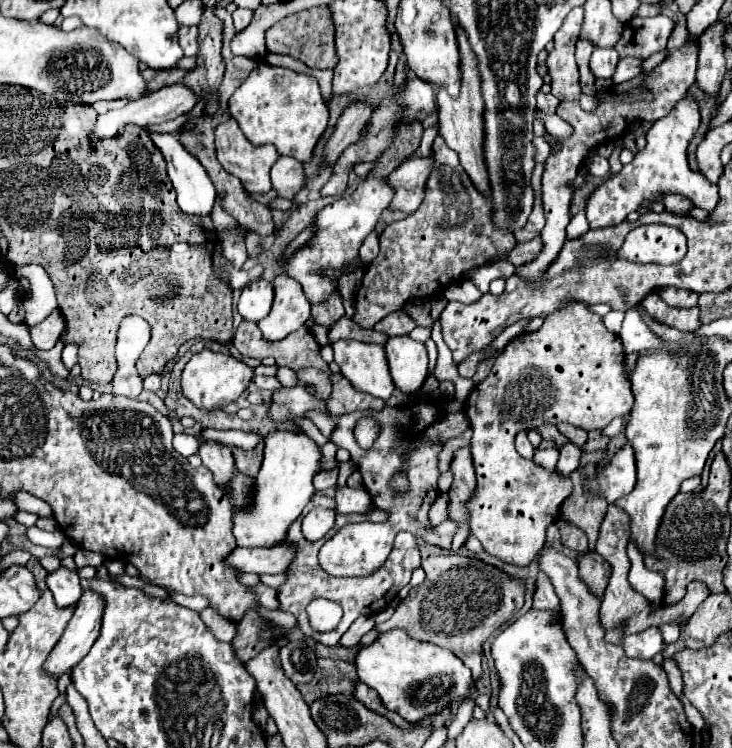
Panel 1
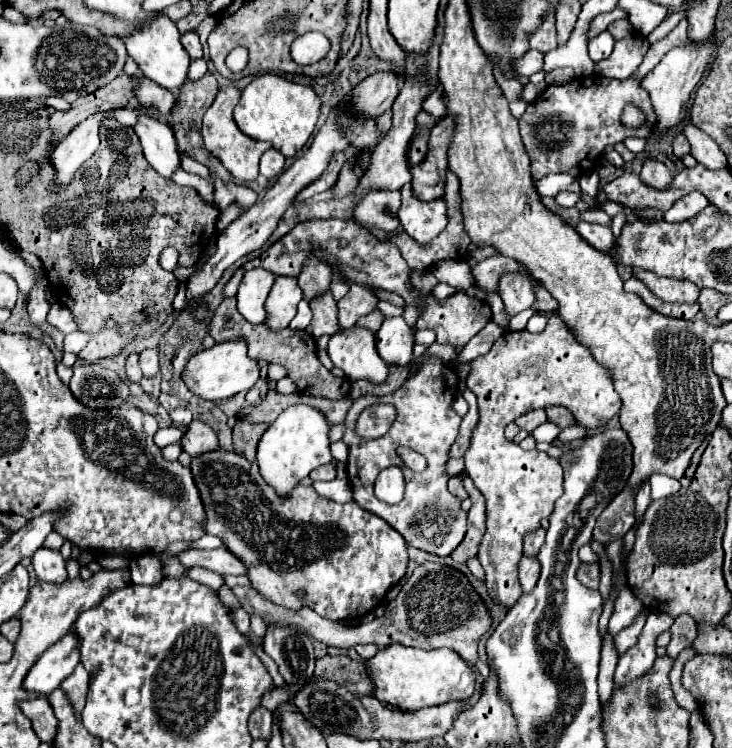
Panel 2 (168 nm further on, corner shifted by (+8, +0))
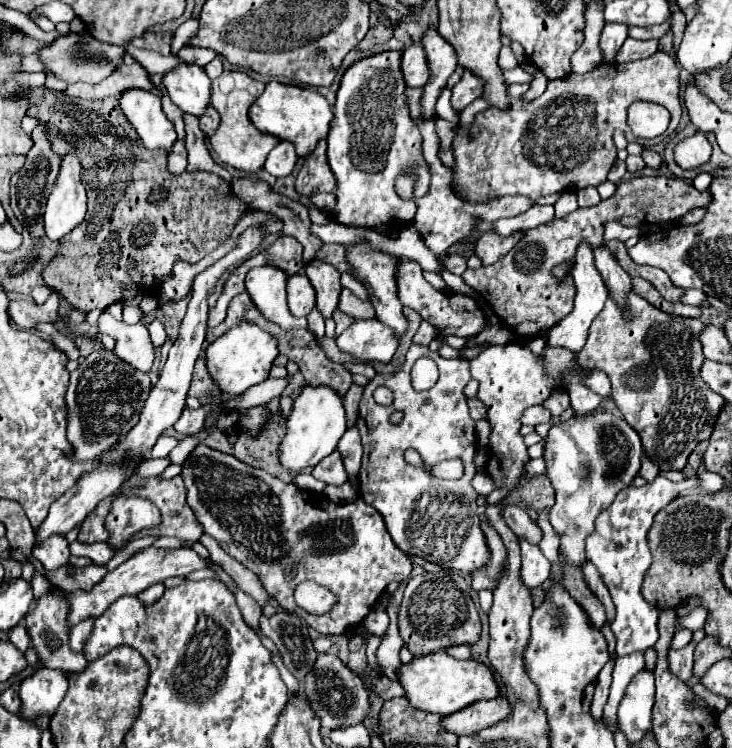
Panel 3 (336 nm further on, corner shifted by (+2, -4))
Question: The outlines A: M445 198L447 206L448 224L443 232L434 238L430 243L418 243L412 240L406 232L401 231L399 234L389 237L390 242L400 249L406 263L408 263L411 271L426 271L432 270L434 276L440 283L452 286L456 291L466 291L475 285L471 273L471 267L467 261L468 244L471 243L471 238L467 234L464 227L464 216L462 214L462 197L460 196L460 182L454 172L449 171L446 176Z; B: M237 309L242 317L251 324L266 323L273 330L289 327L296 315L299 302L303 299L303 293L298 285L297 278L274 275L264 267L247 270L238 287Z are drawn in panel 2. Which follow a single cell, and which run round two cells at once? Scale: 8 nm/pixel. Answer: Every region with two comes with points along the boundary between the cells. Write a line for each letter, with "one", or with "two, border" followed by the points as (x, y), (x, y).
A: two, border (466, 259), (439, 259), (432, 269)
B: two, border (277, 277), (273, 281), (265, 299), (264, 306), (267, 314), (265, 322)

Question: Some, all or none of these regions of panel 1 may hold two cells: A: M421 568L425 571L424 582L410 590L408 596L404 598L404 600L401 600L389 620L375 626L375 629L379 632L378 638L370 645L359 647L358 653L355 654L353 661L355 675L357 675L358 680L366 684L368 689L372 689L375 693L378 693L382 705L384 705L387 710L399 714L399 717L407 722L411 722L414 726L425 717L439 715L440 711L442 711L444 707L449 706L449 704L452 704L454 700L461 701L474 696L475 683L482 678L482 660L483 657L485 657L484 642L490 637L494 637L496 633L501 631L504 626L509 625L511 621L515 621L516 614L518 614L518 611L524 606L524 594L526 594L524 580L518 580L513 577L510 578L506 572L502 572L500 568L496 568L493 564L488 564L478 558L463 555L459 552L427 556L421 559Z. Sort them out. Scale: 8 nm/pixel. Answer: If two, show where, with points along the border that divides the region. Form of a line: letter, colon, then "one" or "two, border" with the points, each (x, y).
A: two, border (379, 633), (401, 628), (415, 639), (429, 641), (448, 649), (466, 666), (475, 682)

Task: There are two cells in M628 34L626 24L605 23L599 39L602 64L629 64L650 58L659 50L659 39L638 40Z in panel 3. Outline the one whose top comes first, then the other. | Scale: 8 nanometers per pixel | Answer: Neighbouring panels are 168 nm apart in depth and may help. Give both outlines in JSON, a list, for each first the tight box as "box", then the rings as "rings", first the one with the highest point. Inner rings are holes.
[{"box":[599,23,628,64],"rings":[[[605,23],[600,33],[599,49],[602,54],[602,64],[616,63],[616,55],[628,37],[628,28],[623,23]]]},{"box":[616,37,659,64],"rings":[[[632,37],[626,38],[624,45],[616,55],[617,64],[629,64],[653,56],[658,49],[659,39],[638,40]]]}]

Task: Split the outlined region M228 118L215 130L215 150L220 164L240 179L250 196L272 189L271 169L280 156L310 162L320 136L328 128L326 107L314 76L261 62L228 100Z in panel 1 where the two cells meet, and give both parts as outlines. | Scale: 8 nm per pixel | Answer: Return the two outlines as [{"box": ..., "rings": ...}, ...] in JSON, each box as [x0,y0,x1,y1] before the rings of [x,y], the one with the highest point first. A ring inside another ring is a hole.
[{"box":[228,62,328,162],"rings":[[[261,62],[248,74],[228,100],[228,118],[237,122],[254,146],[271,144],[280,156],[310,162],[320,136],[328,128],[326,107],[314,76]]]},{"box":[215,118,280,196],"rings":[[[227,118],[217,126],[215,130],[215,150],[220,164],[230,174],[240,179],[243,190],[250,196],[257,194],[266,194],[272,189],[271,169],[273,164],[280,158],[280,154],[271,144],[263,144],[263,146],[254,146],[250,143],[242,130],[231,118]]]}]

